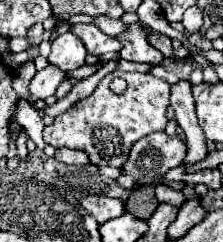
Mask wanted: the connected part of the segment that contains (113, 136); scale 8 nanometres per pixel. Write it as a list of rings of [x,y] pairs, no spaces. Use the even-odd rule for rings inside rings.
[[[114,70],[110,72],[96,90],[76,102],[70,110],[56,116],[50,126],[44,128],[44,142],[54,148],[74,148],[88,154],[90,164],[96,166],[122,166],[128,160],[130,148],[134,142],[138,142],[142,136],[164,130],[168,124],[166,112],[170,98],[170,84],[154,78],[150,72],[122,72]],[[114,78],[126,80],[126,90],[122,94],[114,94],[110,90],[110,82]]]

